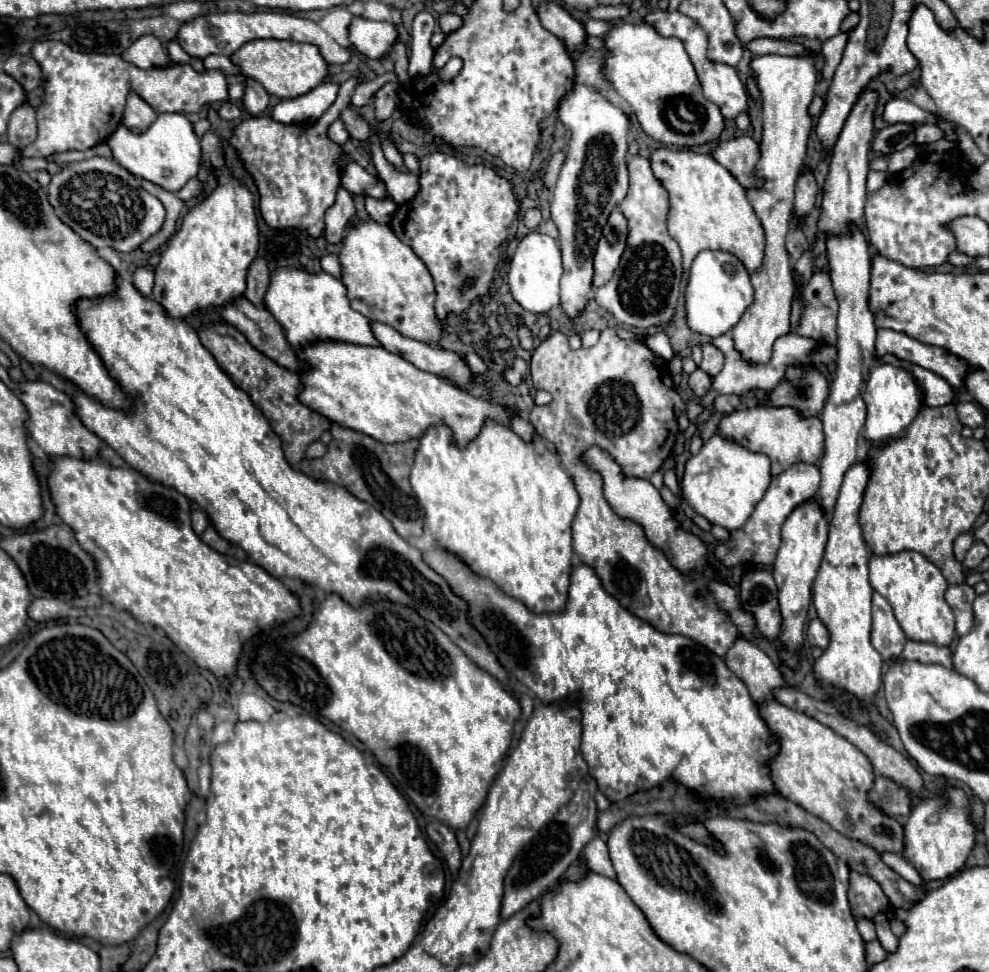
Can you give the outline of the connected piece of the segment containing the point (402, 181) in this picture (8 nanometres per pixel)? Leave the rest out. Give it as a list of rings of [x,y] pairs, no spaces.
[[[371,132],[369,148],[371,148],[371,156],[373,156],[373,164],[377,168],[377,174],[385,182],[387,192],[393,198],[393,202],[395,204],[409,202],[409,198],[413,198],[413,194],[417,192],[417,176],[411,172],[401,172],[385,160],[383,150],[381,150],[381,142],[375,136],[375,132]]]

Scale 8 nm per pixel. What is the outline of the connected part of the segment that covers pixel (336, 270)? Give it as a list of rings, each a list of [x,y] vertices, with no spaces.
[[[327,254],[321,258],[321,268],[327,272],[327,274],[333,274],[335,278],[341,278],[341,266],[339,266],[339,260],[335,254]]]

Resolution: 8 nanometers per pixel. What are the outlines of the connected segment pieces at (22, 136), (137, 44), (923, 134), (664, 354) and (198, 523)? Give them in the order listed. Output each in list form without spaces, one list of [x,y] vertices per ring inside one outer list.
[[[29,102],[17,106],[9,118],[7,126],[9,144],[23,150],[37,138],[37,122],[35,122],[35,108]]]
[[[147,34],[147,36],[141,36],[139,40],[135,40],[125,52],[123,52],[123,58],[139,68],[149,68],[149,66],[167,66],[171,64],[163,44],[153,36],[153,34]]]
[[[923,124],[917,128],[917,144],[929,144],[943,138],[945,132],[937,124]]]
[[[659,330],[659,332],[651,334],[651,336],[647,336],[645,344],[649,346],[649,350],[651,350],[653,354],[657,354],[659,358],[663,358],[663,360],[667,360],[667,362],[669,362],[669,360],[673,358],[673,354],[675,354],[670,339],[663,330]]]
[[[193,510],[191,518],[193,518],[193,530],[195,530],[197,534],[203,534],[203,530],[205,530],[205,528],[207,528],[207,524],[209,524],[207,514],[205,514],[203,510]]]

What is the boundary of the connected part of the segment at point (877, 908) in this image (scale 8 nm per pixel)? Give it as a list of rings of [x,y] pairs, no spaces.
[[[851,872],[851,886],[849,886],[849,902],[855,918],[873,918],[877,912],[891,910],[891,904],[881,890],[881,886],[859,872]]]

